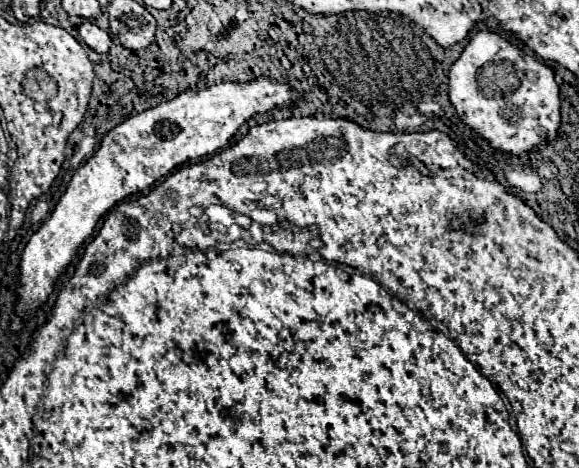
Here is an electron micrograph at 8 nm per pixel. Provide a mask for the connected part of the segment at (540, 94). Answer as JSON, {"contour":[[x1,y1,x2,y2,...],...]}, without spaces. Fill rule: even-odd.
{"contour":[[478,30,460,58,450,68,450,102,466,126,484,136,492,148,522,154,548,138,554,138,560,128,560,92,554,82,554,72,546,64,538,66,538,78,530,80,522,68,522,50,504,36]]}

